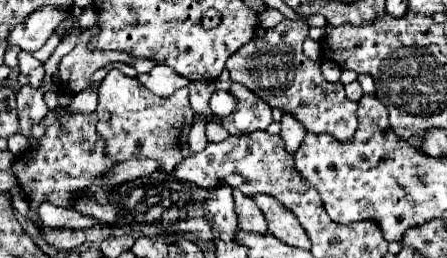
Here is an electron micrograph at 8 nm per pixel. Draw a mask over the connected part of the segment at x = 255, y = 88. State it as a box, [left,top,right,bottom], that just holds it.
[227,19,357,143]

